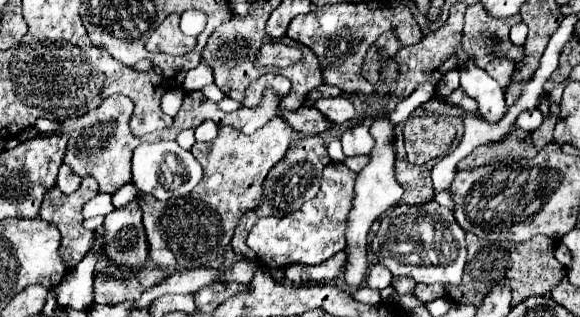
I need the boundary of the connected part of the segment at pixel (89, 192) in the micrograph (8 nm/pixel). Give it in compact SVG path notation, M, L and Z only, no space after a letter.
M85 177L85 179L81 181L81 187L79 187L75 193L65 195L65 193L61 193L61 189L51 187L51 189L47 191L43 203L41 203L39 217L45 219L45 221L49 221L49 223L53 223L53 225L61 231L61 239L63 239L63 241L61 241L61 247L59 247L59 257L61 257L61 261L65 263L67 269L73 269L73 267L85 257L87 249L89 249L91 243L93 243L93 233L87 231L87 229L83 229L83 225L81 225L81 221L83 221L81 207L83 207L85 201L89 201L89 199L95 197L95 195L97 195L97 181L95 181L93 177Z

